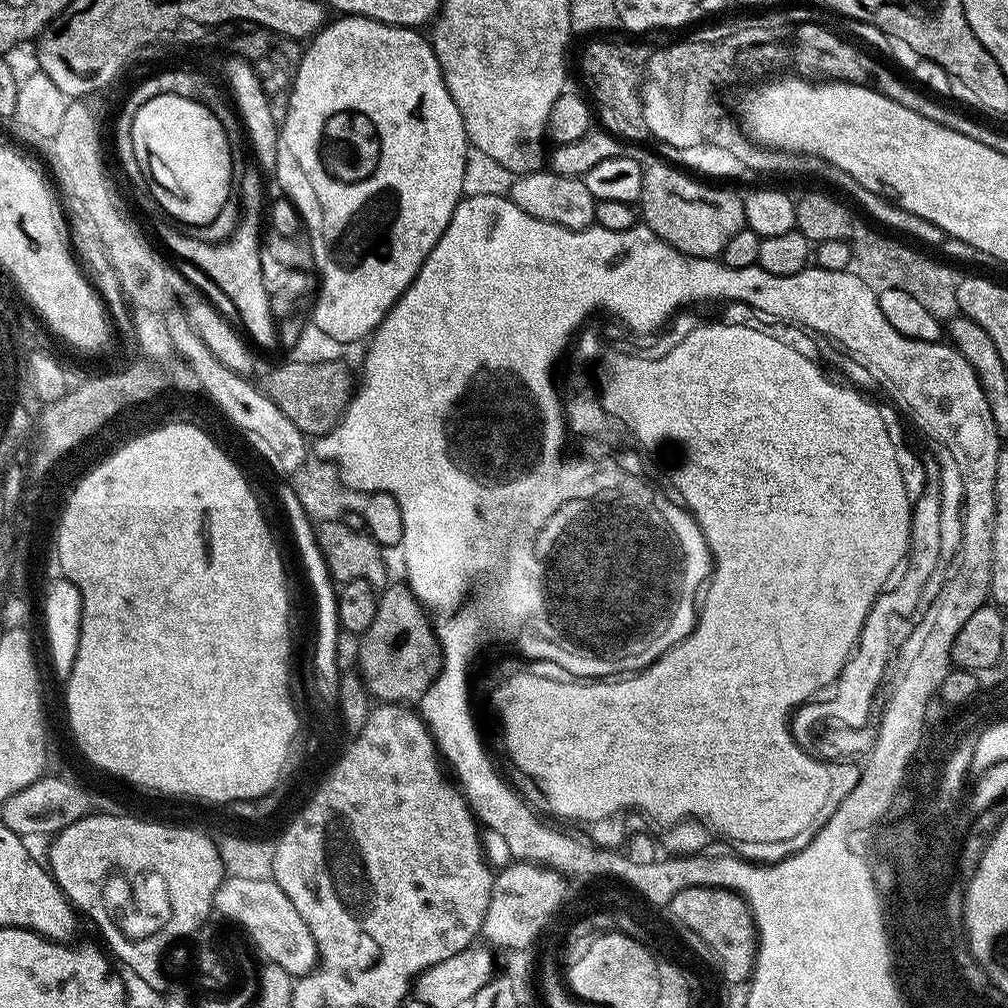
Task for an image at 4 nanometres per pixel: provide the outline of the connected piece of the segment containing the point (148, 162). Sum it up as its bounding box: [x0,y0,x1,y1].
[133,93,233,226]

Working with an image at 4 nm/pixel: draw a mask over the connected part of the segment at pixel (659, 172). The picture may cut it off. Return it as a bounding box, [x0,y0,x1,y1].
[638,162,746,257]

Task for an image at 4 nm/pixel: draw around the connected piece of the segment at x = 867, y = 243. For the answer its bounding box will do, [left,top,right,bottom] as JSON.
[847,221,962,318]

